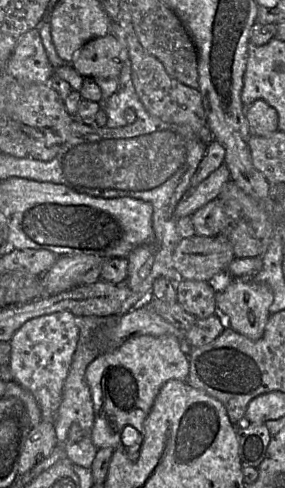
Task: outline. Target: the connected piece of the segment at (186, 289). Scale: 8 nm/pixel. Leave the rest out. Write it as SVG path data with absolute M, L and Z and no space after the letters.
M179 279L176 282L177 302L197 319L215 315L216 292L207 281Z

